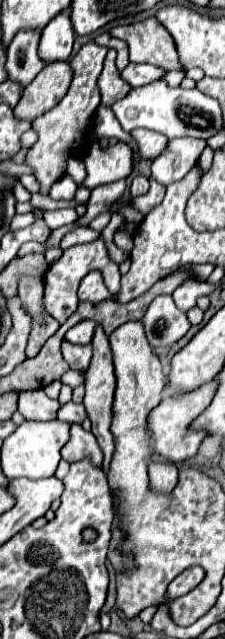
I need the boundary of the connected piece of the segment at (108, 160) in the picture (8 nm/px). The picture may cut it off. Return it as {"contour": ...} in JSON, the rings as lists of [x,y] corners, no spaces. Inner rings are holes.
{"contour":[[[91,139],[87,155],[83,159],[87,169],[83,187],[95,189],[99,185],[125,179],[131,175],[131,157],[133,153],[125,143],[115,143],[103,149],[95,139]]]}

